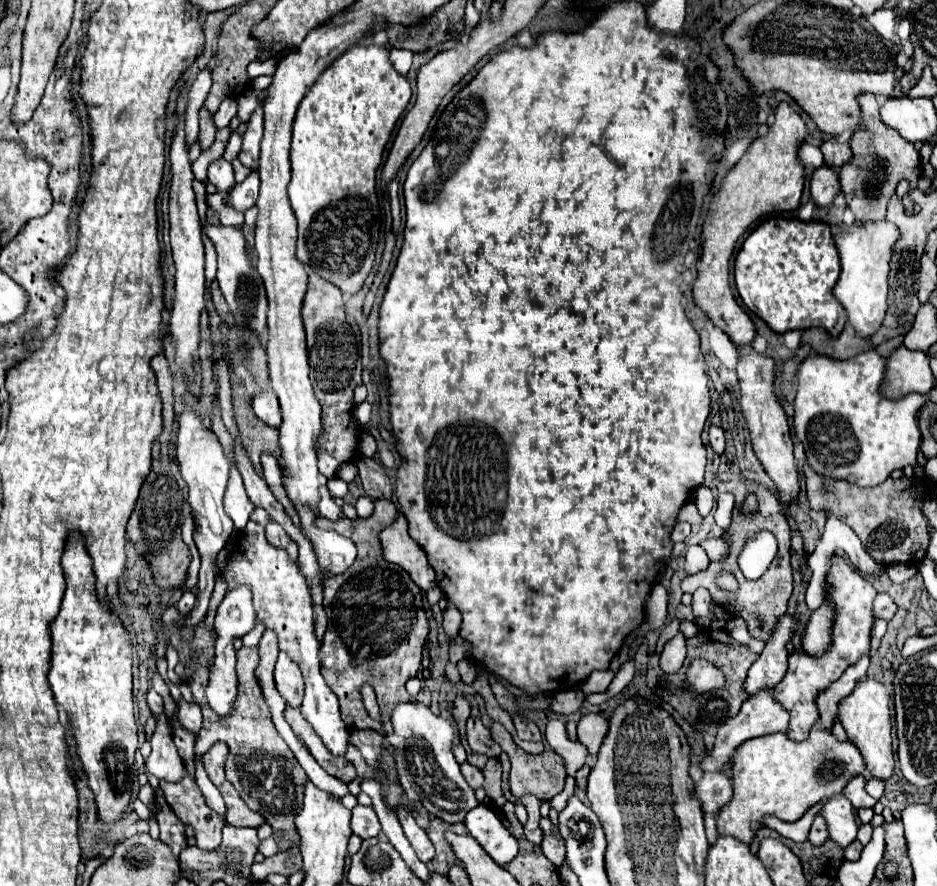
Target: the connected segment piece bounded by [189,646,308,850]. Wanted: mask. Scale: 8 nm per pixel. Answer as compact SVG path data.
M240 648L238 650L238 700L232 716L220 718L216 716L208 704L206 704L205 690L208 685L210 671L208 668L198 669L190 679L193 702L202 708L204 724L202 730L196 736L196 756L204 754L214 742L226 742L228 746L228 758L226 758L226 780L232 782L232 786L238 790L240 798L248 804L248 808L260 812L266 822L272 826L272 832L282 832L280 848L288 850L298 844L298 832L294 828L294 818L300 812L302 796L304 796L304 784L308 782L306 772L300 768L296 756L288 748L288 744L280 738L272 724L270 710L266 706L266 700L262 696L262 690L258 686L258 680L254 676L254 668L258 666L258 648Z

